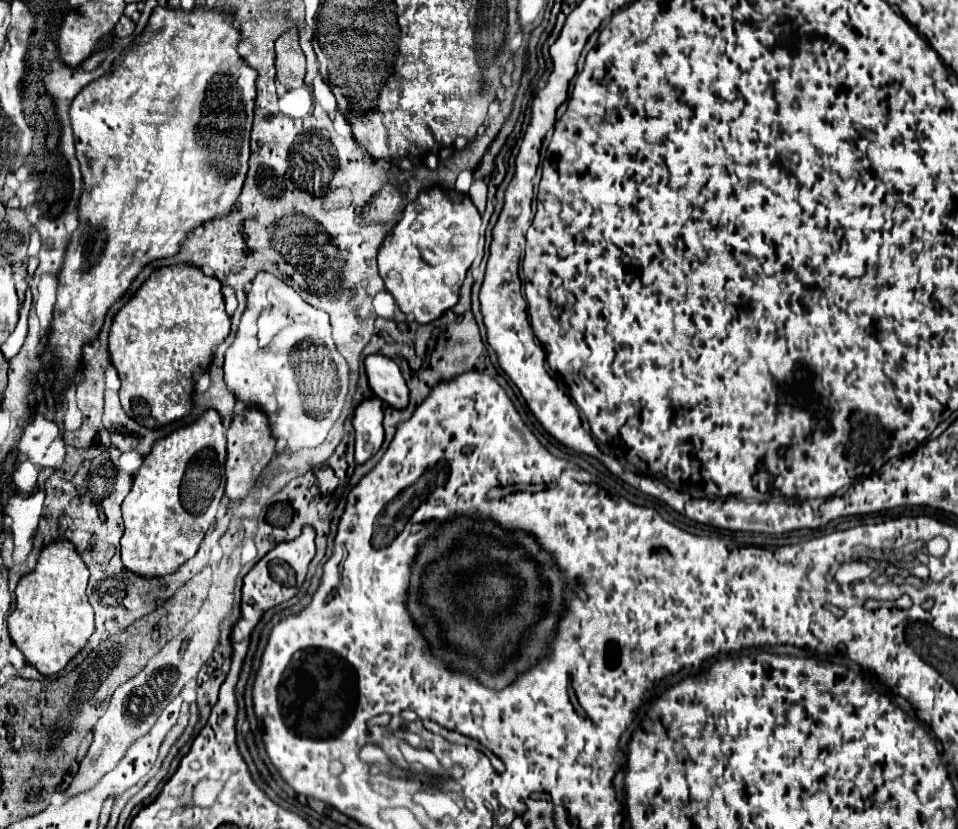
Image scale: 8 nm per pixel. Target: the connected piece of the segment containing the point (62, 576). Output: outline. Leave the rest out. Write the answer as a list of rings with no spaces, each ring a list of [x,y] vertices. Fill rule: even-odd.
[[[52,541],[46,545],[38,557],[36,567],[26,573],[16,587],[16,609],[8,617],[8,631],[12,641],[24,653],[26,663],[34,665],[42,675],[54,675],[66,667],[66,663],[86,645],[94,633],[94,611],[86,597],[88,585],[88,567],[82,557],[76,553],[76,547],[70,541]]]

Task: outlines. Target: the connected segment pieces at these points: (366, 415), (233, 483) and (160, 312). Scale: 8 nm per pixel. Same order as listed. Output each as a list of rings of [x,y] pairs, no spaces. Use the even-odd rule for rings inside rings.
[[[378,397],[364,399],[354,409],[354,443],[356,443],[356,463],[368,461],[384,441],[382,427],[382,401]]]
[[[244,407],[240,415],[234,415],[228,427],[228,457],[226,457],[226,495],[230,501],[240,501],[248,495],[250,487],[254,485],[260,471],[270,463],[274,457],[276,439],[270,433],[268,415],[256,407]]]
[[[190,263],[156,267],[134,297],[116,313],[108,351],[122,381],[124,411],[144,427],[162,427],[188,415],[194,383],[192,373],[204,373],[212,351],[230,333],[222,285]]]

